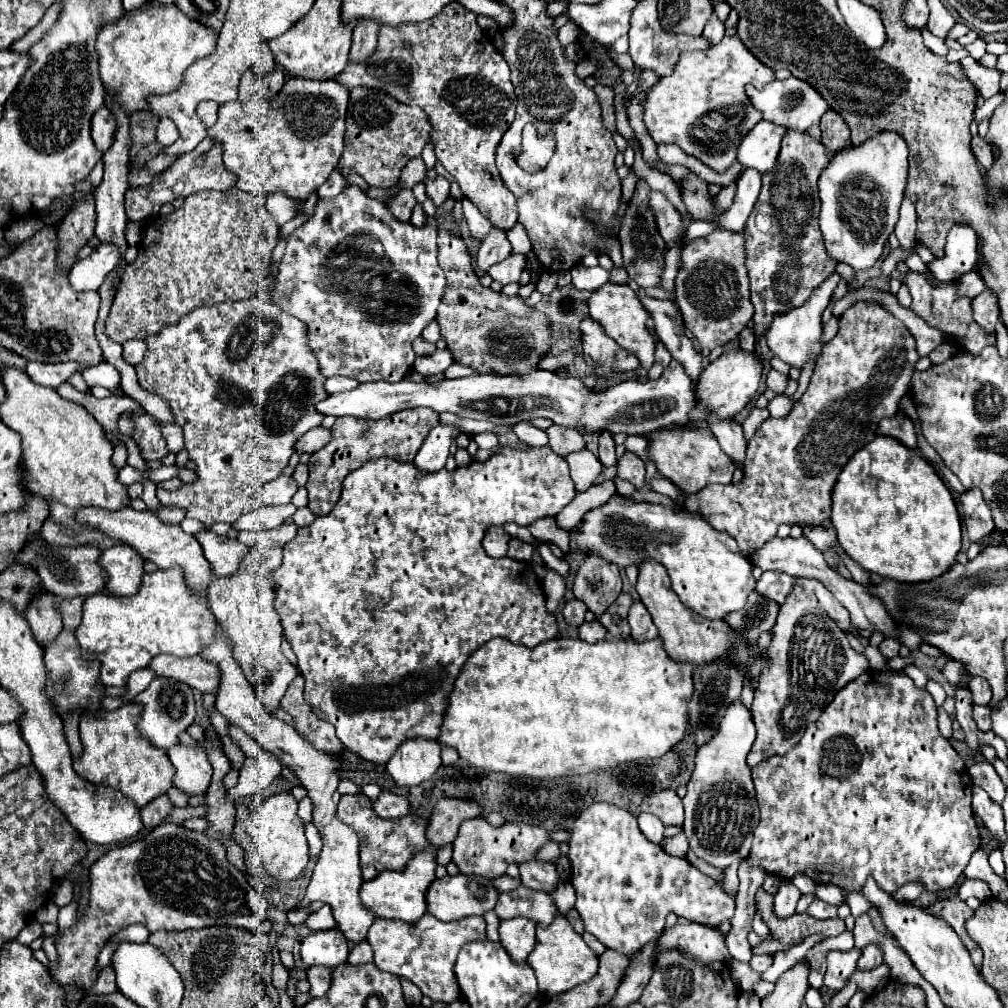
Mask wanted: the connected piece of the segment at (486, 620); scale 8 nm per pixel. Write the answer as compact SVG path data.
M498 446L496 452L486 462L472 462L470 466L456 468L456 470L438 470L438 472L422 472L412 462L402 462L396 458L376 458L360 466L358 470L352 470L342 484L342 494L336 506L330 514L318 516L310 526L298 528L298 534L294 540L290 540L284 546L284 560L282 564L270 574L272 586L276 586L276 612L284 626L284 636L290 642L300 672L306 680L304 698L312 706L312 712L334 724L336 736L342 740L342 744L362 756L368 762L374 764L386 764L392 754L398 750L398 746L410 738L436 738L438 726L442 724L442 710L446 710L446 698L448 692L454 686L454 680L466 662L466 658L480 648L484 642L500 636L508 638L514 644L524 644L528 648L534 648L536 644L544 640L552 640L558 636L558 620L554 614L546 610L546 598L542 592L542 584L538 576L534 574L534 568L530 568L528 562L520 562L508 556L492 558L482 548L482 536L488 526L492 524L506 524L514 522L518 526L528 526L536 522L538 518L546 518L548 514L558 514L564 506L572 502L576 496L574 482L570 478L568 462L554 454L548 446L544 448L528 448L528 450L514 450L510 446Z

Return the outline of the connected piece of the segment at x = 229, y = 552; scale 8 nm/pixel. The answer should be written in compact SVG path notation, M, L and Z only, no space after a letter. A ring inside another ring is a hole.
M208 528L198 532L196 540L200 542L206 560L218 576L228 576L238 570L238 564L246 554L246 546L242 542L230 540L228 536L218 536Z

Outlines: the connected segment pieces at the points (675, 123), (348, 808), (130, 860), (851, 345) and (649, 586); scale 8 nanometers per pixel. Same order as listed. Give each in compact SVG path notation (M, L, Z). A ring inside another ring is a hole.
M724 36L724 40L710 50L682 54L672 76L660 78L654 84L644 102L644 124L656 144L674 142L722 174L736 162L742 138L762 120L760 110L756 110L746 96L746 84L768 84L772 80L776 80L774 70L758 62L758 58L742 46L738 36Z
M346 794L346 796L342 796L340 804L338 804L338 810L336 810L336 816L344 824L348 824L360 838L360 868L362 868L362 878L364 880L372 880L384 870L402 872L414 854L432 846L430 840L426 838L428 820L424 820L416 814L404 816L400 820L380 818L372 808L370 798L364 796L364 794L354 794L354 796Z
M178 824L156 826L146 838L114 848L96 860L90 868L90 904L82 918L78 918L68 930L56 938L58 966L50 972L58 984L78 984L82 990L90 990L98 978L98 954L110 936L132 926L142 924L150 934L158 930L188 930L206 926L234 926L242 930L256 930L266 920L268 902L258 894L240 872L226 860L226 850L220 842L210 840L202 832L186 830Z
M870 300L856 302L840 316L840 330L824 346L822 358L816 362L810 386L796 402L792 412L778 420L778 424L762 424L756 432L756 438L748 442L742 480L736 484L712 484L698 494L686 496L686 510L700 512L710 522L710 526L714 526L714 530L736 538L744 556L750 556L754 550L758 552L764 542L772 540L780 524L824 524L830 520L830 496L842 466L856 450L874 440L876 424L884 416L894 416L898 412L898 402L908 392L908 384L918 358L920 356L916 352L912 334L886 308Z
M658 562L642 564L636 590L640 594L642 604L652 614L652 620L658 626L660 638L664 642L664 650L668 652L668 656L672 660L688 662L694 666L706 666L710 662L718 662L718 660L726 658L726 654L728 654L728 658L732 658L734 648L730 648L730 646L734 646L734 640L738 640L738 636L734 634L734 628L726 620L710 620L710 618L694 614L692 610L682 606L682 602L670 588L670 578L668 578L664 566L660 566Z

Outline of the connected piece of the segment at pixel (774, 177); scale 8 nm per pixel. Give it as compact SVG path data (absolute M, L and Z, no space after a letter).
M790 130L774 170L762 176L760 196L744 228L750 300L756 308L752 318L756 336L764 336L774 314L802 306L810 292L836 270L838 262L828 256L818 226L818 176L828 160L830 154L826 156L826 148L820 142L812 140L806 132Z

